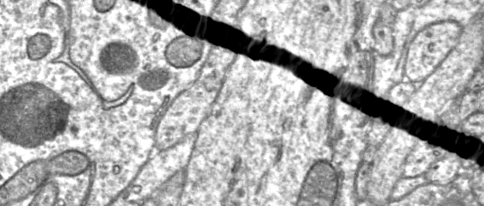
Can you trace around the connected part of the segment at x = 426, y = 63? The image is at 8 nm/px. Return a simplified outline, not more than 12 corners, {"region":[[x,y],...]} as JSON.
{"region":[[461,25],[422,29],[408,50],[406,80],[420,84],[456,46]]}

